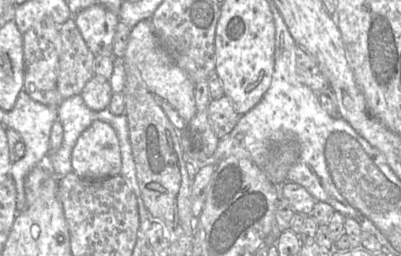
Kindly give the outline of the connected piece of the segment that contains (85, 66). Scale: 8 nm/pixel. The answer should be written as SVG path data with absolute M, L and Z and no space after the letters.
M73 17L59 28L61 53L57 88L65 100L81 94L85 84L95 75L95 56L87 47Z

